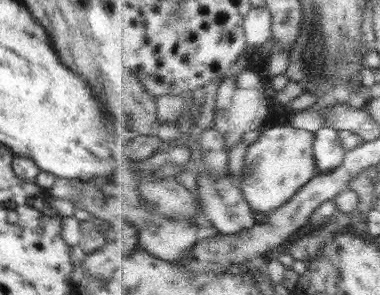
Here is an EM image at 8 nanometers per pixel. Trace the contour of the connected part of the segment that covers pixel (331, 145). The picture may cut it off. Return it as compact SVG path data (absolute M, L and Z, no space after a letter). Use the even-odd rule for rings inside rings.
M333 126L316 133L315 150L320 172L334 171L344 164L349 151L345 145L341 131Z

